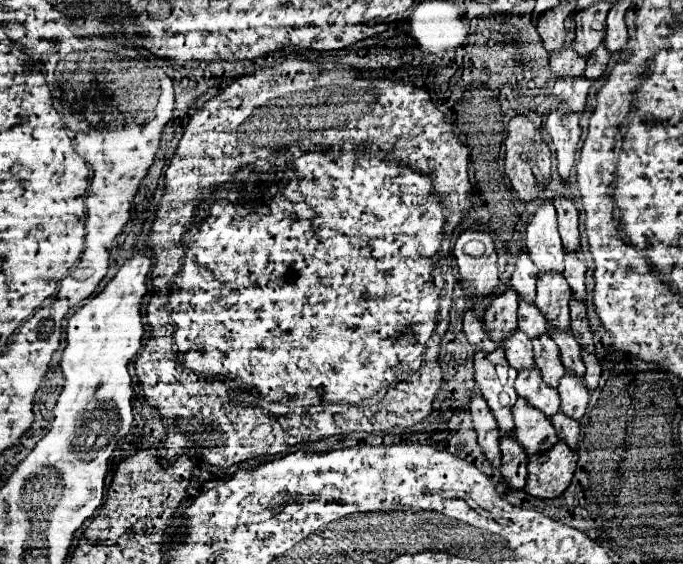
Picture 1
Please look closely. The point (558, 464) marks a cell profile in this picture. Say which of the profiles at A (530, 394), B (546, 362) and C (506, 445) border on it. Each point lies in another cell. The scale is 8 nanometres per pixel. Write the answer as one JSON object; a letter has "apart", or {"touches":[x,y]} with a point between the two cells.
{"A":"apart","B":"apart","C":{"touches":[526,472]}}

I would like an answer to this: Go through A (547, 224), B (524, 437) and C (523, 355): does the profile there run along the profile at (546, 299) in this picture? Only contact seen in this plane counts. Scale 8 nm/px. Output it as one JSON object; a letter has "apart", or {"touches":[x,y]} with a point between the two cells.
{"A":{"touches":[551,271]},"B":"apart","C":"apart"}

